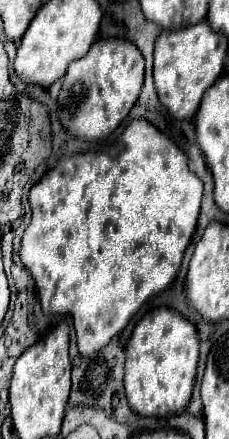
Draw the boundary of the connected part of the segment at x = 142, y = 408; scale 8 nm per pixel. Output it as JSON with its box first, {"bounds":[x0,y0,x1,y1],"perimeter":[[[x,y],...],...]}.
{"bounds":[125,307,199,417],"perimeter":[[[169,307],[155,309],[135,325],[125,355],[125,393],[135,413],[167,417],[185,409],[191,399],[199,361],[199,335],[185,315]]]}

